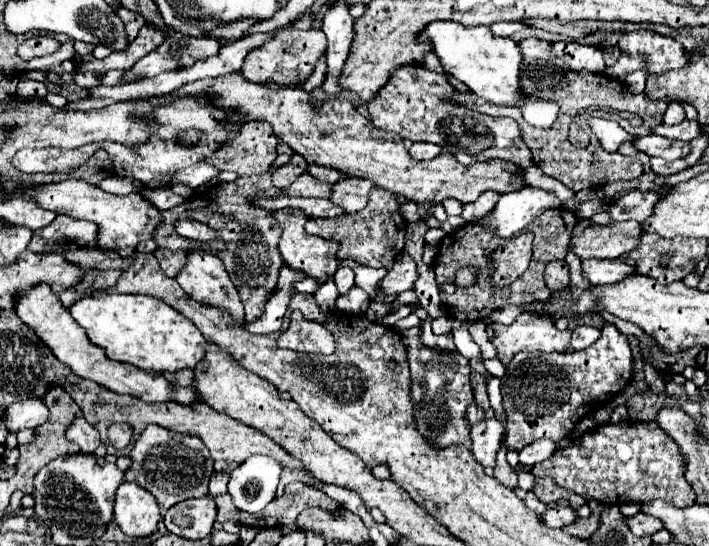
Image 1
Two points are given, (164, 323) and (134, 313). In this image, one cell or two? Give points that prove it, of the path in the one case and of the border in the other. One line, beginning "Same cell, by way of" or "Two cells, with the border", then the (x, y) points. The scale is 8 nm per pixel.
Same cell, by way of (149, 315)

